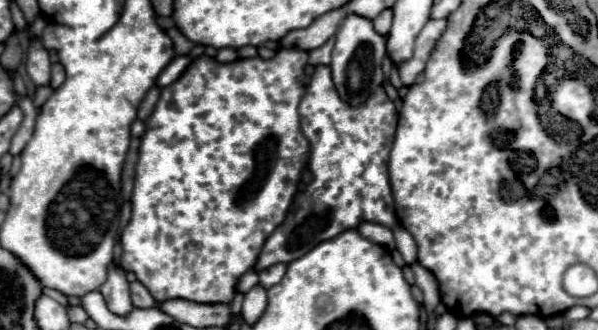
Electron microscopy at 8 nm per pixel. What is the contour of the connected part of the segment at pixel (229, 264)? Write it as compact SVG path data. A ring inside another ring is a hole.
M279 47L273 59L261 59L261 57L251 57L251 59L237 59L233 63L219 63L213 57L197 57L191 61L191 65L185 69L185 73L171 85L161 89L159 101L145 121L145 133L141 137L141 147L139 147L139 161L135 165L135 185L133 185L133 195L131 195L131 219L127 227L123 229L121 235L121 267L125 271L135 273L137 281L141 281L153 299L157 303L169 301L169 299L187 299L187 301L197 301L197 303L231 303L235 295L235 285L243 273L247 273L255 261L257 255L267 241L267 237L283 223L289 205L293 203L297 191L299 191L299 181L301 181L301 171L307 165L309 159L309 141L301 133L299 125L299 101L305 93L305 67L307 67L307 51L299 47Z

